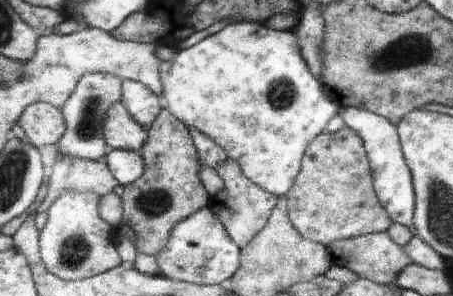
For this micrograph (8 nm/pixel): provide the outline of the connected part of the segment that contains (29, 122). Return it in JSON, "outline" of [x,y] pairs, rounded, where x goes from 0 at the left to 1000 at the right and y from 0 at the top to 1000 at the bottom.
{"outline":[[[104,345],[62,355],[46,392],[44,422],[55,446],[55,473],[82,500],[124,490],[148,443],[139,372]]]}

